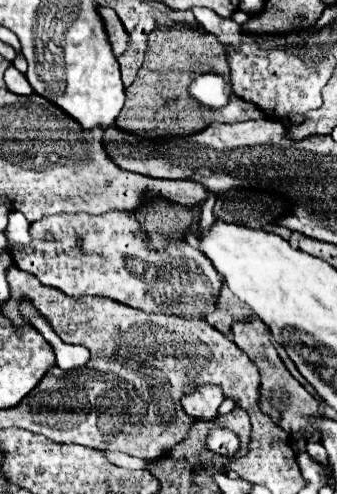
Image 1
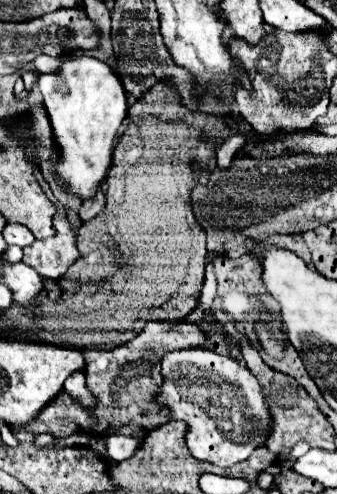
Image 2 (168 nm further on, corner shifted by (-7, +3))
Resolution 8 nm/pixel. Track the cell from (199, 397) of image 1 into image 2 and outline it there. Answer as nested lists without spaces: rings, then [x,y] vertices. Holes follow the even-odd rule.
[[[182,349],[162,357],[162,371],[164,371],[164,385],[158,393],[158,401],[170,409],[172,419],[182,419],[188,423],[186,445],[196,459],[220,467],[230,467],[238,461],[248,459],[258,445],[264,445],[264,439],[270,429],[268,405],[262,397],[260,383],[256,381],[256,377],[238,361],[208,349]]]

